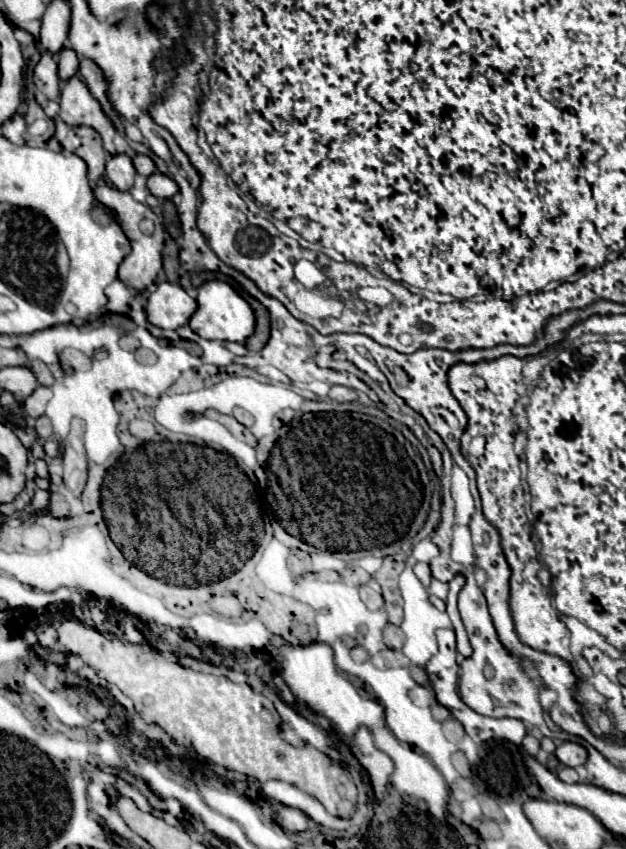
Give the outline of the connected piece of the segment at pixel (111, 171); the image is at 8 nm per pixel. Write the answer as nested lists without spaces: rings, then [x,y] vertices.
[[[116,154],[106,162],[106,180],[118,190],[130,190],[136,178],[132,158],[126,154]]]

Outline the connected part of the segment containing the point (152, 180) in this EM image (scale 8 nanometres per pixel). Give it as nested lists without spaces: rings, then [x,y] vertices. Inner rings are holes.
[[[154,172],[152,176],[148,176],[146,188],[148,188],[148,192],[152,192],[152,196],[162,198],[162,200],[168,200],[178,194],[178,184],[160,172]]]

